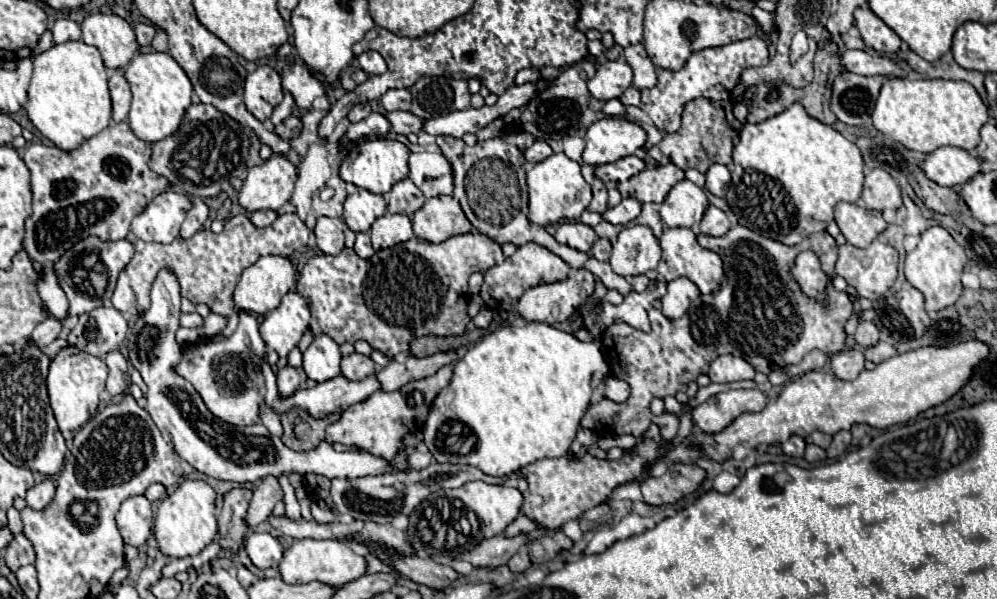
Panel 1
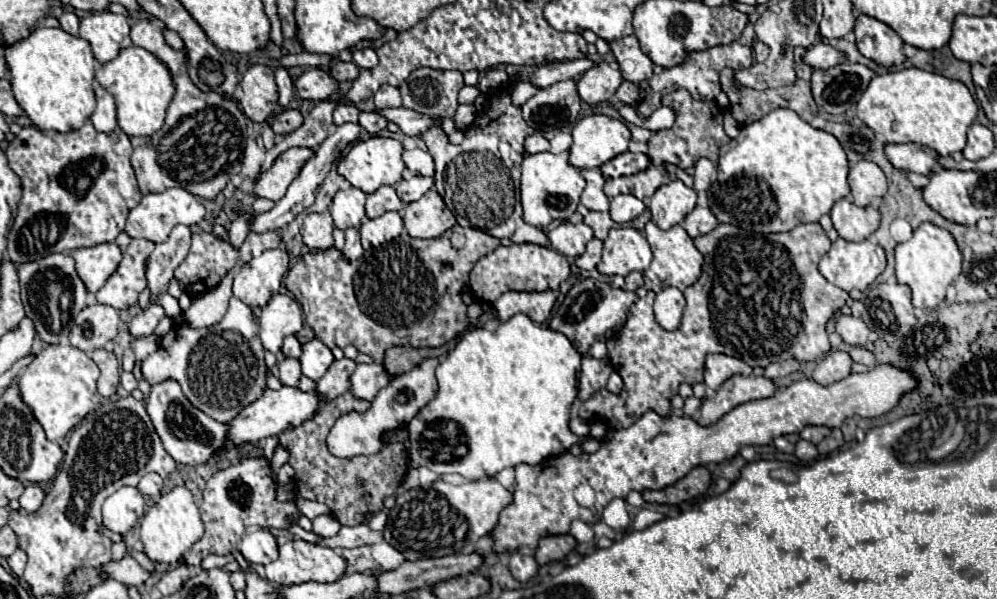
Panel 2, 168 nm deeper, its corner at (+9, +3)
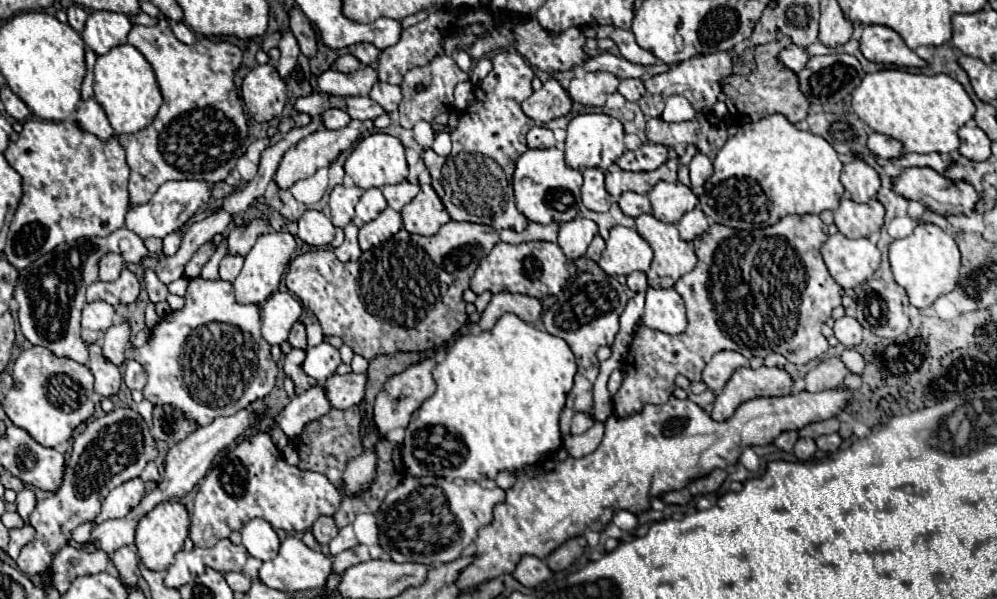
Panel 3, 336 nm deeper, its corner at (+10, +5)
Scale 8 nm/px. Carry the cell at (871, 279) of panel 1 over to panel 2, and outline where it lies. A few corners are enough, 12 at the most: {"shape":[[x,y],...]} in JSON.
{"shape":[[840,237],[818,271],[844,291],[864,291],[886,269],[876,241]]}

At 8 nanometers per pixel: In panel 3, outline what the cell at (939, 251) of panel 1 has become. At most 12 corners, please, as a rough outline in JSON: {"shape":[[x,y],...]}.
{"shape":[[921,223],[889,245],[895,281],[929,307],[959,279],[951,235]]}

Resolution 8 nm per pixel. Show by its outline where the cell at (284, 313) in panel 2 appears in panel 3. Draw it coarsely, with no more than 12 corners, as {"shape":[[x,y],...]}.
{"shape":[[273,293],[261,305],[269,345],[287,341],[303,307],[291,293]]}

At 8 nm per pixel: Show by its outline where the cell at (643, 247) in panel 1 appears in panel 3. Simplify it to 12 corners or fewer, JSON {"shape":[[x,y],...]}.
{"shape":[[613,227],[599,267],[649,271],[653,251],[635,229]]}

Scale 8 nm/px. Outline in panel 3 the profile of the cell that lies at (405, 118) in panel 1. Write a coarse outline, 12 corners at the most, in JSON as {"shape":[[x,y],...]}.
{"shape":[[363,121],[317,129],[283,155],[275,183],[295,181],[329,167],[363,135]]}

